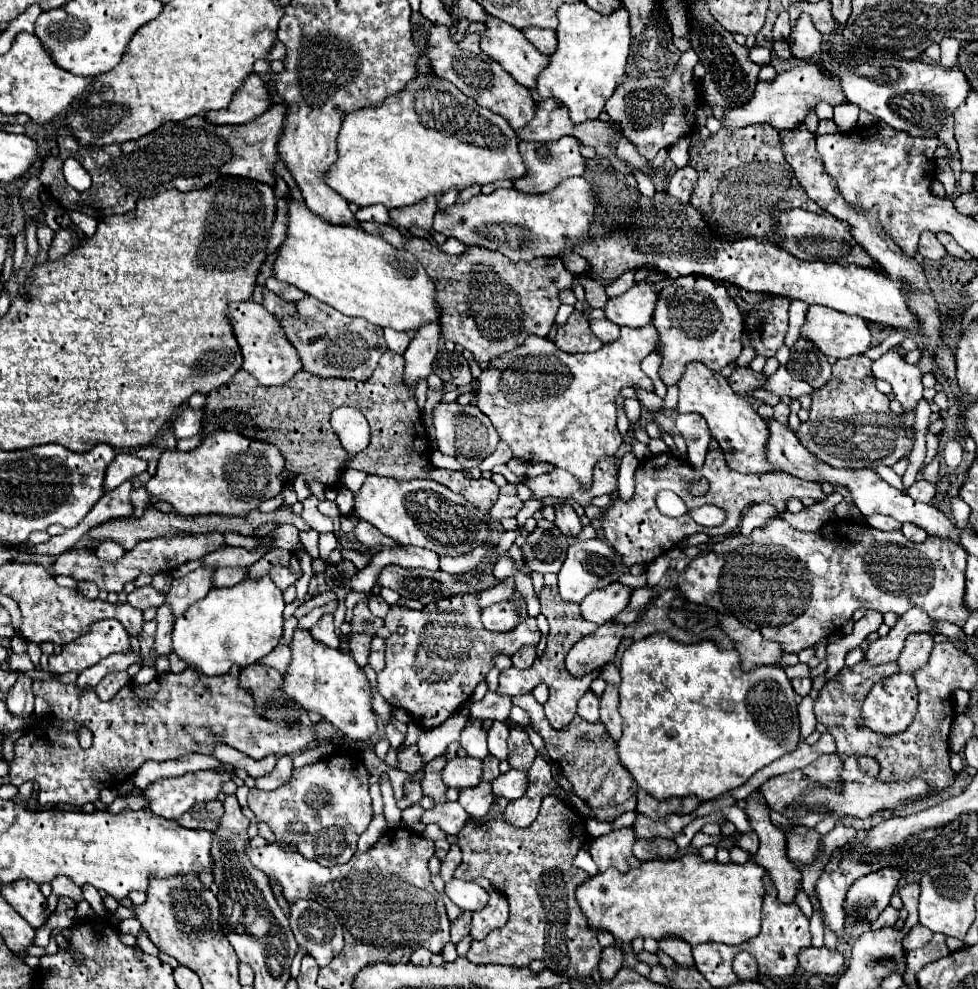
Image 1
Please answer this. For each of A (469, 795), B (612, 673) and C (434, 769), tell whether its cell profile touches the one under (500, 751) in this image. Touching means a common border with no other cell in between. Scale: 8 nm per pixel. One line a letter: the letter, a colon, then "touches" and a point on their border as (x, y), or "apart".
A: apart
B: apart
C: apart

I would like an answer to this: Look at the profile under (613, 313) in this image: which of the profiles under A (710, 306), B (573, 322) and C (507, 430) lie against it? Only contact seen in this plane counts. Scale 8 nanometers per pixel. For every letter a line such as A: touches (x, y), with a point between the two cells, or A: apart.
A: touches (655, 306)
B: apart
C: touches (635, 327)

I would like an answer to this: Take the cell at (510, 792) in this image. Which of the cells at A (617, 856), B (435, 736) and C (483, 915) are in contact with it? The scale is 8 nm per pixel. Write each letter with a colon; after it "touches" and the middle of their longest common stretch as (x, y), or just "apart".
A: apart
B: apart
C: apart

